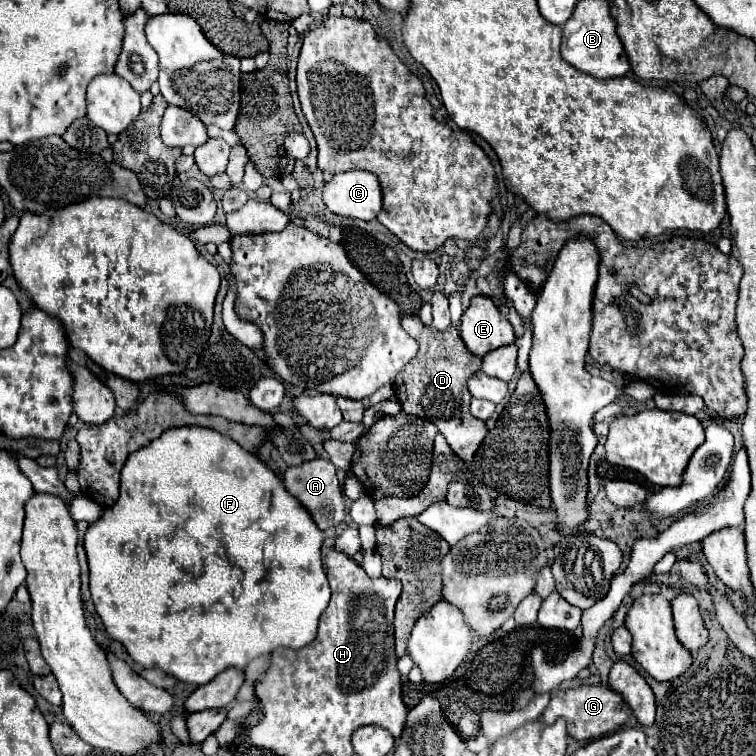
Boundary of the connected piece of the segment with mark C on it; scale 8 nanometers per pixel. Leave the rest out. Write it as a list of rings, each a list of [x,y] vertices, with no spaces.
[[[365,170],[335,174],[323,188],[325,206],[339,216],[375,220],[381,212],[381,188],[375,174]]]

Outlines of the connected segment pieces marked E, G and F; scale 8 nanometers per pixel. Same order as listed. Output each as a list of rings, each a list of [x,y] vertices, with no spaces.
[[[483,294],[471,298],[471,304],[459,322],[459,334],[469,352],[477,356],[515,342],[509,320],[499,312],[495,302]]]
[[[581,684],[581,686],[557,692],[551,698],[549,706],[545,708],[545,714],[541,714],[541,720],[547,724],[553,724],[557,718],[565,718],[571,738],[579,742],[591,742],[619,730],[629,716],[631,716],[631,708],[623,702],[619,694],[615,694],[615,690],[603,684],[595,684],[595,686]]]
[[[181,426],[165,430],[155,442],[131,454],[121,472],[121,494],[111,508],[103,508],[101,518],[95,520],[85,532],[85,554],[89,564],[89,588],[97,614],[101,616],[105,630],[111,638],[119,640],[129,656],[143,668],[161,668],[179,682],[201,686],[213,680],[219,672],[229,666],[245,670],[245,666],[261,656],[271,654],[275,648],[303,648],[317,636],[319,618],[329,604],[329,584],[321,562],[321,546],[327,534],[313,524],[311,514],[287,494],[283,480],[269,470],[257,456],[247,454],[231,438],[211,430]]]

